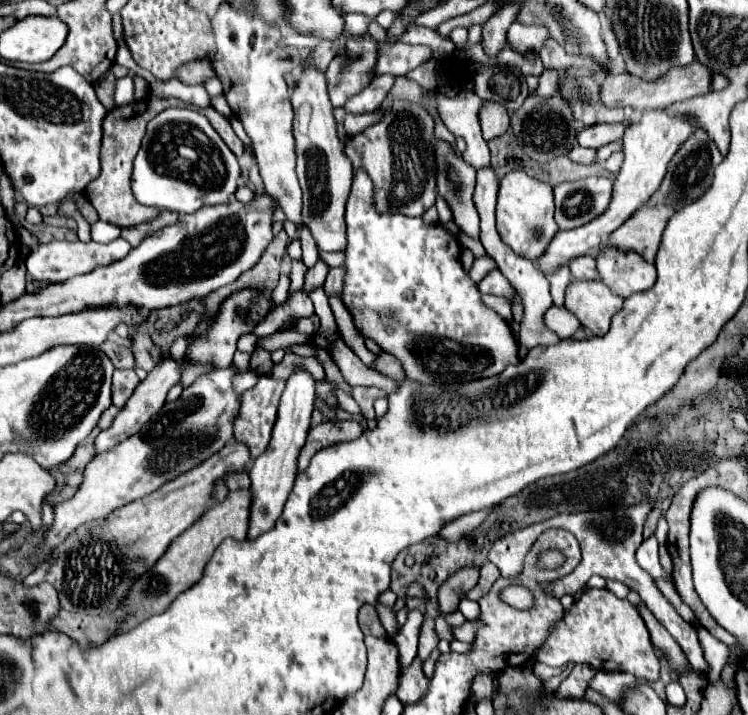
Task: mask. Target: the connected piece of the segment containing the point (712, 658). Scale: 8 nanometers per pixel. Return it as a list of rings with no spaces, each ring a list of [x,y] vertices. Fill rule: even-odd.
[[[695,627],[697,629],[697,635],[699,635],[699,643],[703,647],[703,653],[705,653],[705,661],[709,665],[709,671],[707,671],[707,683],[713,685],[719,681],[719,673],[723,669],[723,665],[727,663],[729,659],[729,647],[721,641],[717,641],[715,637],[709,635],[707,629],[703,627]]]

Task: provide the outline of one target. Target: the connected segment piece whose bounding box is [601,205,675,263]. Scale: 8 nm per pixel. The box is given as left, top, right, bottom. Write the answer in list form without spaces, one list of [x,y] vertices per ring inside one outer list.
[[[645,205],[631,219],[627,219],[623,227],[613,231],[601,243],[601,247],[615,247],[615,249],[621,249],[623,253],[637,251],[639,255],[643,255],[647,263],[653,263],[661,243],[663,229],[673,213],[675,213],[675,207]]]

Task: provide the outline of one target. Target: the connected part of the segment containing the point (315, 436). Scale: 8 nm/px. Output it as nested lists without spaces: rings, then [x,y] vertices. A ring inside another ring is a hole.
[[[329,419],[329,421],[323,421],[315,427],[311,427],[309,435],[307,435],[307,443],[303,445],[301,449],[301,455],[299,455],[299,461],[297,461],[297,473],[305,471],[311,457],[327,447],[327,445],[335,445],[335,443],[341,443],[341,441],[351,441],[351,439],[357,439],[359,435],[363,433],[363,427],[357,423],[357,421],[339,421],[339,419]]]

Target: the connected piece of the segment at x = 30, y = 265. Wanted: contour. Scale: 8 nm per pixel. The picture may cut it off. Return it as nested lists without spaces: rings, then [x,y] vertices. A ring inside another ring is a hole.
[[[115,239],[107,245],[99,245],[99,243],[81,243],[81,241],[51,241],[45,245],[39,245],[31,251],[31,255],[27,257],[27,271],[33,279],[43,281],[43,283],[63,283],[71,277],[77,275],[85,275],[91,273],[97,267],[103,267],[107,263],[115,263],[119,259],[123,259],[127,253],[131,251],[131,245],[125,239]]]

